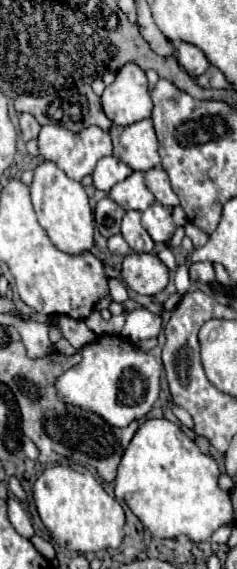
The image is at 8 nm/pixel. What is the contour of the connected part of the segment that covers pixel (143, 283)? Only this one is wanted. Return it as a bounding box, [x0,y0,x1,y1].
[122,254,168,296]

